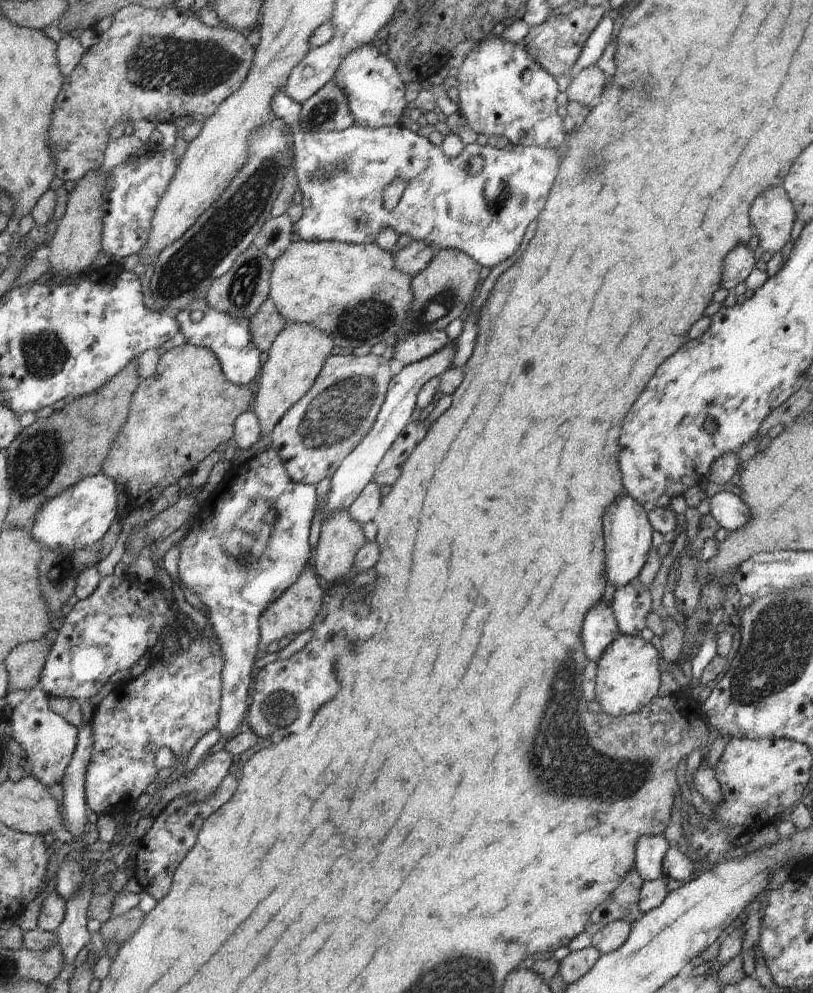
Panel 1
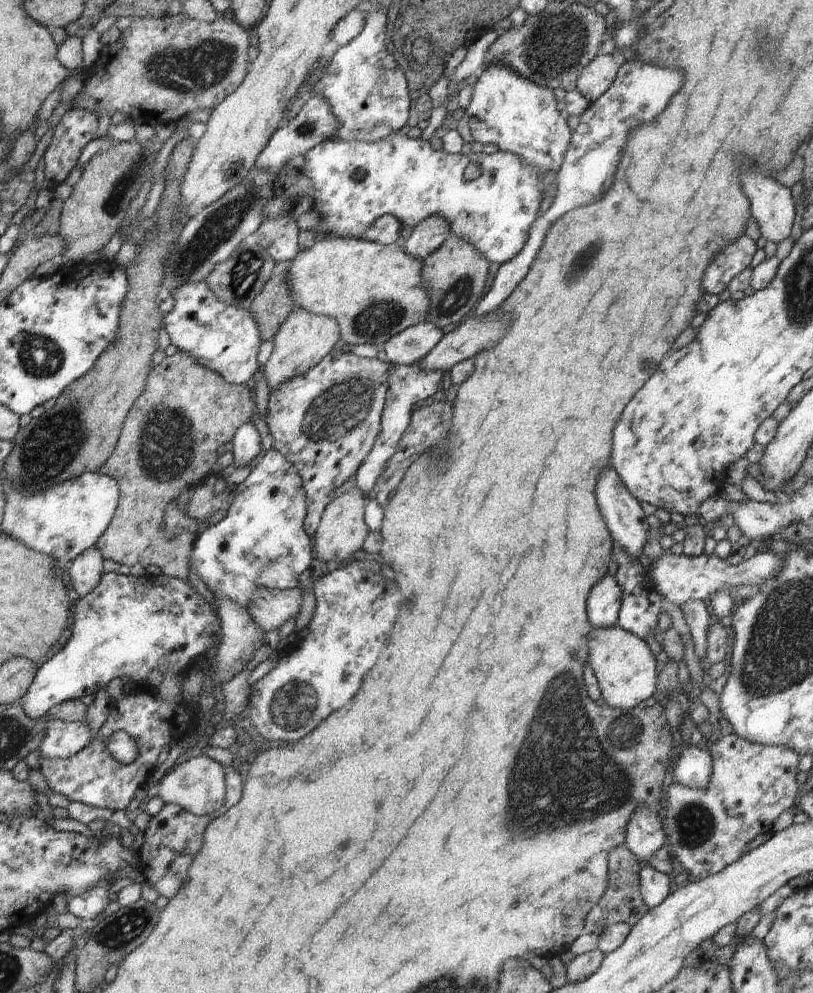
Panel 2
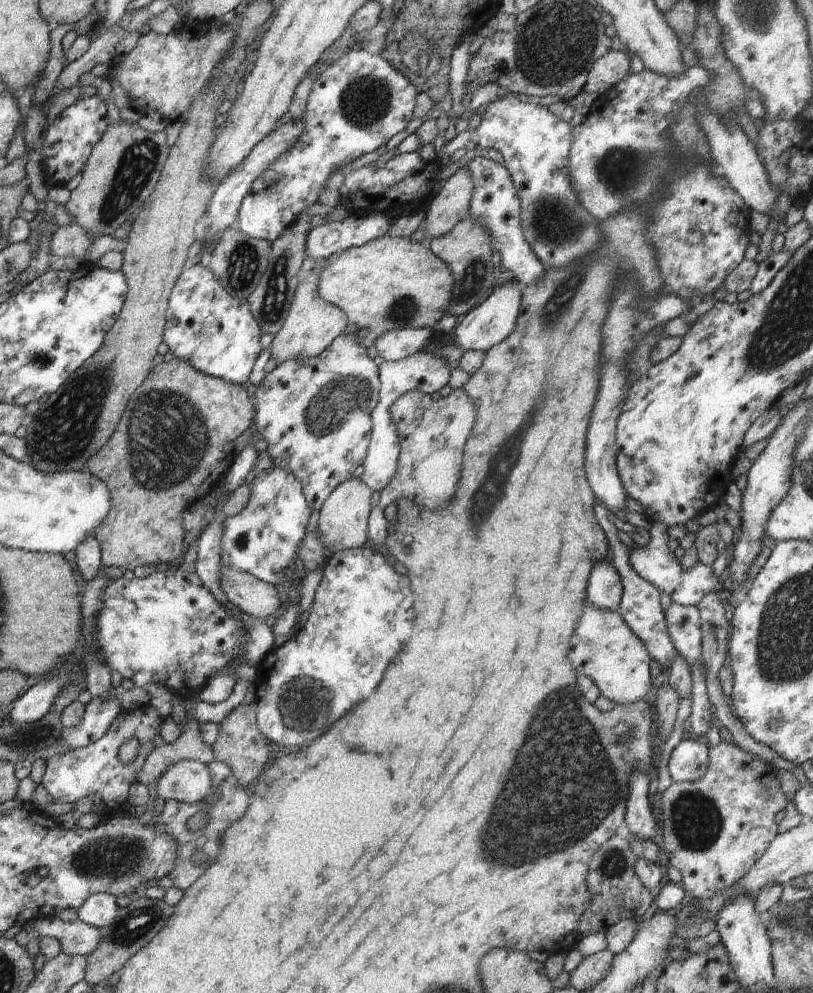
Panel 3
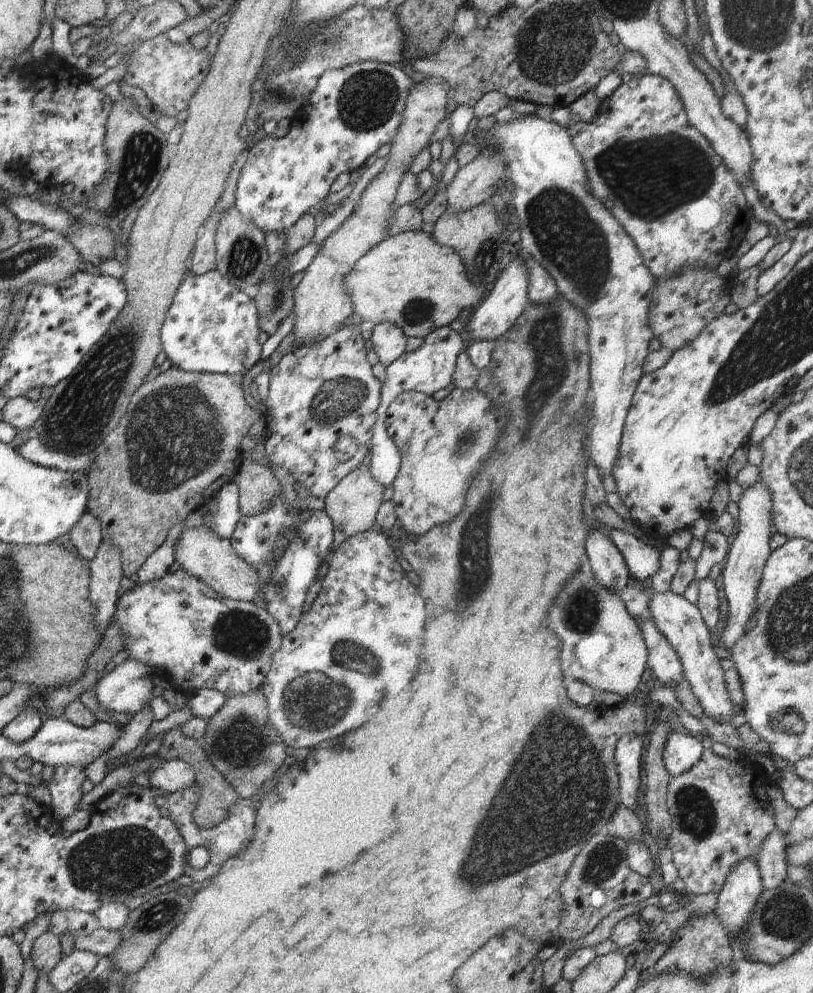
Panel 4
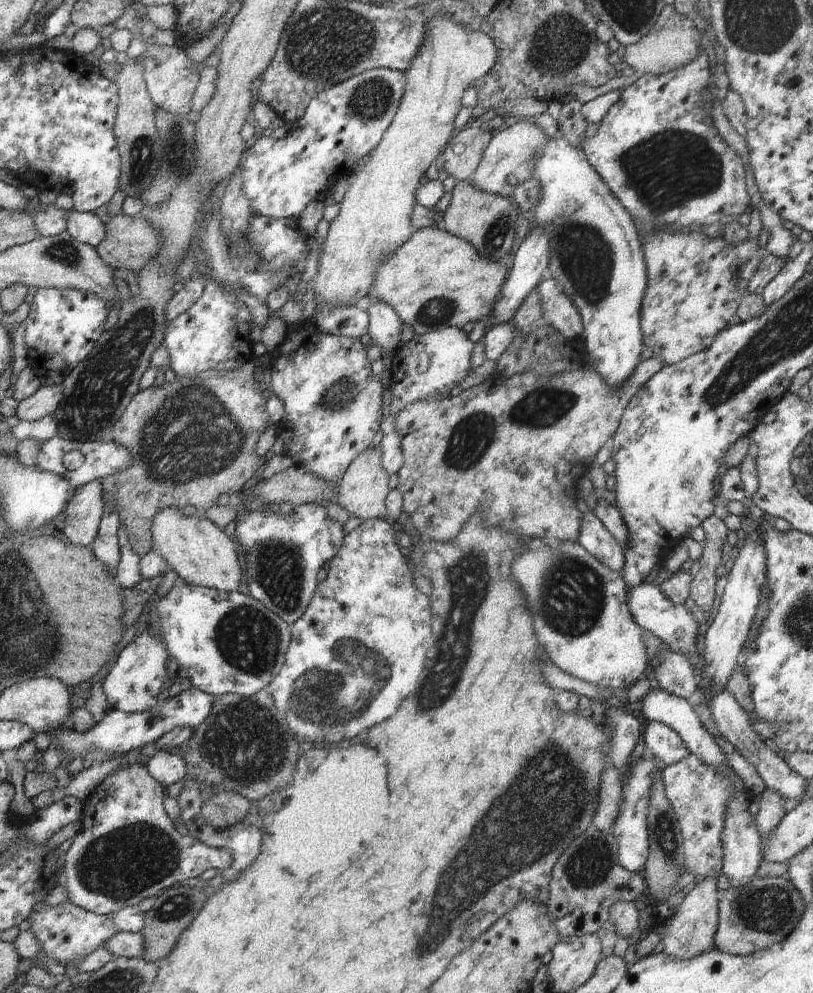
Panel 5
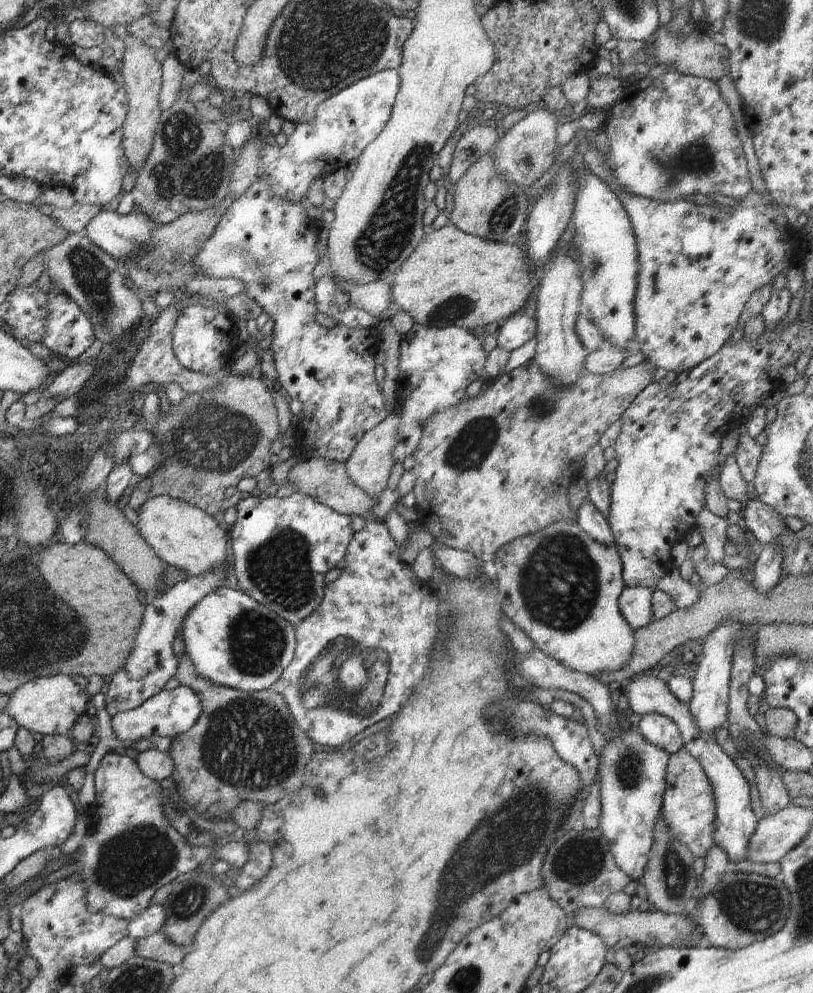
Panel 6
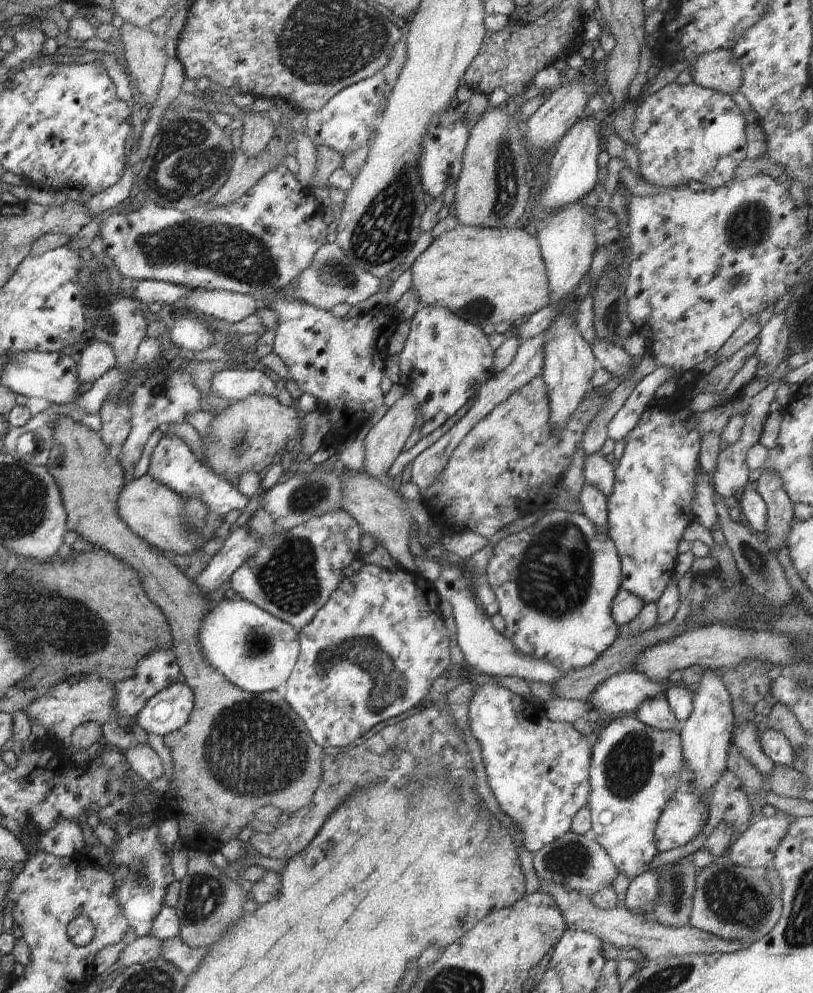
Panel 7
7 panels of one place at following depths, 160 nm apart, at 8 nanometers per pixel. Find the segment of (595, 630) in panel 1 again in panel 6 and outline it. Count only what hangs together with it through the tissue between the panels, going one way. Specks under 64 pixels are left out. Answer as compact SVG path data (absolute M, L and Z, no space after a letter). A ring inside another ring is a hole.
M586 499L580 505L576 512L575 521L584 532L590 535L590 538L603 545L613 544L614 537L608 519L594 506L593 502L590 502L590 499Z

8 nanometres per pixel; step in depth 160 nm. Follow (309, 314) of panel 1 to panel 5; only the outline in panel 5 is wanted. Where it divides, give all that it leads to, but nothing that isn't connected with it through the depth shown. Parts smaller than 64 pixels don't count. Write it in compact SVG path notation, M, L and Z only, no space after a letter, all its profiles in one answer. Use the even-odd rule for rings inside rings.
M424 227L416 229L411 237L402 245L395 253L383 261L379 266L379 270L373 276L373 287L369 290L370 295L374 295L378 300L385 302L390 305L396 314L402 319L403 323L411 326L416 334L421 335L429 333L430 331L438 330L443 327L458 327L459 329L464 328L468 322L478 322L479 320L488 321L490 314L494 310L494 303L496 297L500 294L502 285L509 275L508 263L502 263L500 261L489 261L486 257L479 255L476 249L464 239L451 235L446 229L440 227Z

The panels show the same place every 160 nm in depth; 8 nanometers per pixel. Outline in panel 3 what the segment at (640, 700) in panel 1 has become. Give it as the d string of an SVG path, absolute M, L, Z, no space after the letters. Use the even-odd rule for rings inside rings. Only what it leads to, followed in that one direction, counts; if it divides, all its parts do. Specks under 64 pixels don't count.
M588 603L578 626L570 638L570 664L575 674L586 675L599 688L602 696L618 705L629 705L653 694L656 685L650 682L651 656L645 644L628 628L619 611L598 608Z

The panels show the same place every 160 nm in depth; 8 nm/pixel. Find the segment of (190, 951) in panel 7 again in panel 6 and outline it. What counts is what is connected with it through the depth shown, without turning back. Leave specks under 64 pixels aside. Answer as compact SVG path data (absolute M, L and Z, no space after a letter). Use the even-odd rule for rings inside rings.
M160 932L149 937L137 939L135 954L153 961L170 964L172 967L174 964L182 962L182 958L184 958L182 948L169 941Z

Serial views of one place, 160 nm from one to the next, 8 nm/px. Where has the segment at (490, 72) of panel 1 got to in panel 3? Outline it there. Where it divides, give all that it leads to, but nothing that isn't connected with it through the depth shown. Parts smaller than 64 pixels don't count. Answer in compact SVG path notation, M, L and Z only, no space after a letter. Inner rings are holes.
M507 91L505 98L489 104L482 115L481 124L471 131L462 131L451 141L445 143L442 152L451 156L455 150L474 150L483 148L496 148L504 157L504 165L512 179L516 194L520 199L521 225L525 239L532 247L533 253L541 260L542 264L560 268L566 266L590 252L596 252L602 246L602 230L592 216L581 204L571 185L569 177L569 154L573 136L570 123L548 111L547 106L518 100L516 94Z

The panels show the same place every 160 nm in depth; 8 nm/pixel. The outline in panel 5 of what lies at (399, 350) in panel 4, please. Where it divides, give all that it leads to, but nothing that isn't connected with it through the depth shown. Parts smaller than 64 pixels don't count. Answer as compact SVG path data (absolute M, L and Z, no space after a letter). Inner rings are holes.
M370 292L368 297L370 300L367 309L369 314L369 335L374 342L373 344L381 348L381 356L392 357L401 345L402 319L390 305L378 300L374 295L370 295Z

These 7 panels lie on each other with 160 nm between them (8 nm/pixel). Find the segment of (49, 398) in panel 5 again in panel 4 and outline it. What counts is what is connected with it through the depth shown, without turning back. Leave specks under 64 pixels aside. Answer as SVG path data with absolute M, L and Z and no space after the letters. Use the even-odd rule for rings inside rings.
M22 395L8 399L5 407L1 410L4 422L15 426L17 429L32 430L37 418L42 416L44 404L42 399L32 400Z

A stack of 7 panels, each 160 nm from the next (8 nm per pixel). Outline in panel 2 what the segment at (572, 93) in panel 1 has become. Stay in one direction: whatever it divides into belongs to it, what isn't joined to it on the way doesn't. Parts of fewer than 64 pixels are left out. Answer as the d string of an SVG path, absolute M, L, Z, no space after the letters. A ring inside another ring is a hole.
M596 55L580 73L575 90L590 103L595 101L612 86L620 67L612 55Z

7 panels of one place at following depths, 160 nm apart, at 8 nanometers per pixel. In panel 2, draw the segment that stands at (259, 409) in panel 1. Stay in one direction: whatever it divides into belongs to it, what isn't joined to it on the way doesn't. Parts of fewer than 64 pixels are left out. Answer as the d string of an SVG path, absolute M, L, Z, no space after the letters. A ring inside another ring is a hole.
M296 306L286 317L278 332L274 335L274 347L262 372L266 377L270 391L277 389L281 382L304 374L316 366L341 338L337 320L328 315L317 315Z

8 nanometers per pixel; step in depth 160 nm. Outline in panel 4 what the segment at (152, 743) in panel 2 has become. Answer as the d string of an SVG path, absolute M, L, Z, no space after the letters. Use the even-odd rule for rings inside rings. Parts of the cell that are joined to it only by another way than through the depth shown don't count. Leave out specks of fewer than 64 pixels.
M72 765L55 768L53 779L48 784L52 799L48 808L56 820L61 822L79 810L78 804L84 793L80 787L86 779L84 770L84 767Z

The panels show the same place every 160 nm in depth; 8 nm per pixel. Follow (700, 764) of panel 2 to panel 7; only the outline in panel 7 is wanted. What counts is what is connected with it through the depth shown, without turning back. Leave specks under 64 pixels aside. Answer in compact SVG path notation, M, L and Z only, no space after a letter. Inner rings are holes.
M656 696L646 699L639 704L634 713L640 722L658 730L681 731L683 727L683 724L674 716L666 697Z

